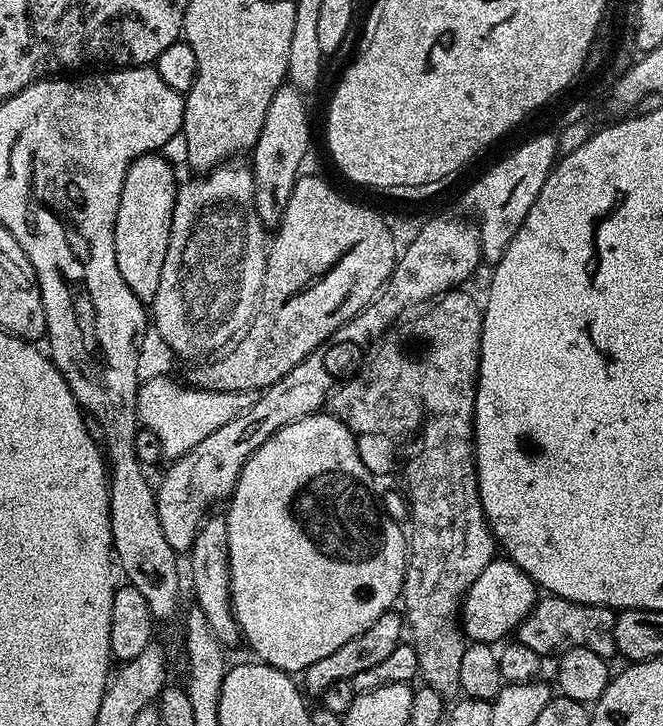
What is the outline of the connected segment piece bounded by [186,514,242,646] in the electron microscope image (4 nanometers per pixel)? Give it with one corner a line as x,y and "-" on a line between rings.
209,514
200,524
198,534
194,538
194,546
186,553
188,568
192,571
192,592
196,595
194,604
206,614
213,634
223,646
240,644
242,637
240,627
236,624
236,616
232,613
232,591
230,590
230,558
228,557
228,522
223,515

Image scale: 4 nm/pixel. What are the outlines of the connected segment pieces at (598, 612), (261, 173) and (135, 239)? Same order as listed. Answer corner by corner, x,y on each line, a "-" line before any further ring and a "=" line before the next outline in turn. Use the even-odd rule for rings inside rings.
545,595
537,599
530,614
521,622
518,629
519,643
530,646
542,658
559,657
560,653
571,648
594,650
594,654
605,658
617,655
614,642
614,622
616,612
597,604
579,604
570,602
561,596
-
545,599
545,600
544,600
=
287,82
281,84
270,102
270,110
266,110
262,134
258,134
258,142
250,149
254,206
258,210
258,218
268,230
279,228
282,214
286,214
286,202
290,202
290,194
302,175
300,163
312,140
312,128
308,125
308,104
304,100
307,100
305,93
300,89
=
149,154
133,162
122,182
122,198
118,202
114,226
114,258
126,286
145,302
151,302
154,294
158,294
158,282
162,282
162,262
166,262
178,187
176,172
162,155

